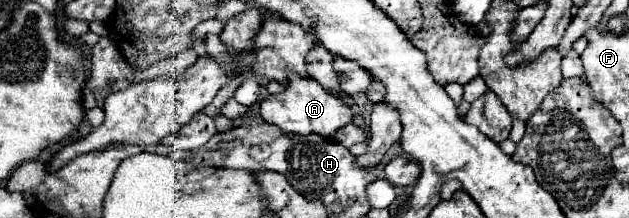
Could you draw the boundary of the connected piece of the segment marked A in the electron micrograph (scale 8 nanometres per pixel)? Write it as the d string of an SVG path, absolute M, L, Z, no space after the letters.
M293 75L291 83L285 87L283 93L271 95L269 99L261 101L261 117L269 125L277 125L283 133L293 133L293 135L301 135L301 137L315 133L315 135L325 137L327 141L333 141L335 133L341 127L353 123L355 109L349 103L345 103L341 97L323 89L317 81Z

